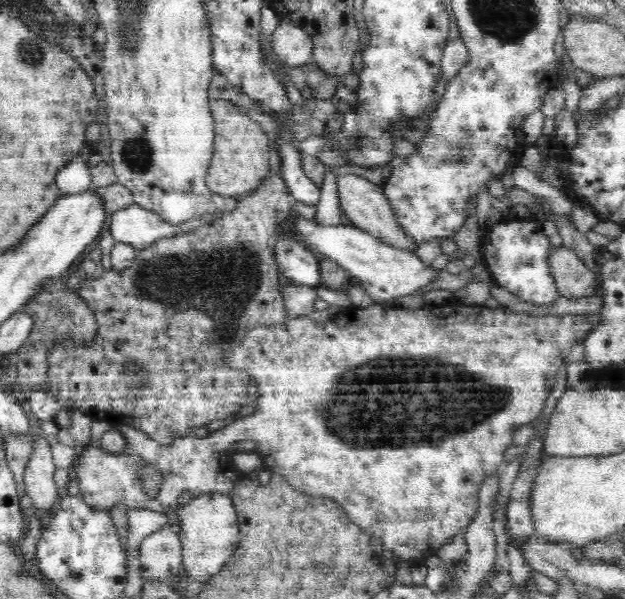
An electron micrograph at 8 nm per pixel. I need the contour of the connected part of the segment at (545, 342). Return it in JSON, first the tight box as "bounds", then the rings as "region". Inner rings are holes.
{"bounds":[70,303,601,560],"region":[[[375,303],[368,308],[347,307],[347,310],[339,312],[331,320],[316,323],[309,317],[289,317],[282,323],[272,326],[259,326],[253,328],[243,341],[237,344],[235,350],[225,351],[221,354],[221,366],[238,370],[249,374],[253,382],[258,385],[260,397],[257,398],[257,408],[252,415],[236,419],[233,424],[209,434],[207,437],[198,438],[195,434],[189,436],[175,437],[170,444],[159,444],[148,434],[139,428],[133,428],[129,424],[121,424],[117,428],[125,437],[125,452],[109,454],[100,451],[97,444],[81,447],[78,459],[70,468],[70,476],[77,478],[79,483],[80,496],[85,504],[92,508],[111,510],[113,506],[125,506],[128,510],[133,508],[146,508],[153,512],[174,515],[179,505],[181,492],[189,490],[192,496],[204,495],[205,493],[228,493],[233,490],[234,485],[241,481],[244,475],[233,466],[233,448],[237,448],[235,442],[243,440],[253,440],[257,444],[255,453],[260,455],[264,462],[264,468],[275,474],[280,474],[289,484],[292,484],[297,492],[308,495],[316,495],[331,500],[336,500],[340,508],[344,509],[344,514],[353,524],[358,524],[370,536],[381,537],[384,552],[393,558],[403,558],[403,560],[421,560],[436,554],[448,540],[453,536],[466,532],[469,523],[479,511],[482,497],[479,494],[481,483],[503,467],[504,452],[511,446],[511,436],[513,436],[513,426],[534,423],[545,408],[549,392],[555,384],[557,372],[563,368],[571,348],[588,338],[593,330],[601,324],[601,317],[598,314],[592,315],[541,315],[539,317],[528,315],[527,313],[513,312],[505,308],[491,310],[485,306],[465,306],[455,304],[455,306],[433,307],[431,310],[405,310],[405,308],[385,308],[381,303]],[[147,467],[157,467],[161,471],[161,488],[153,497],[144,492],[143,470]]]}

